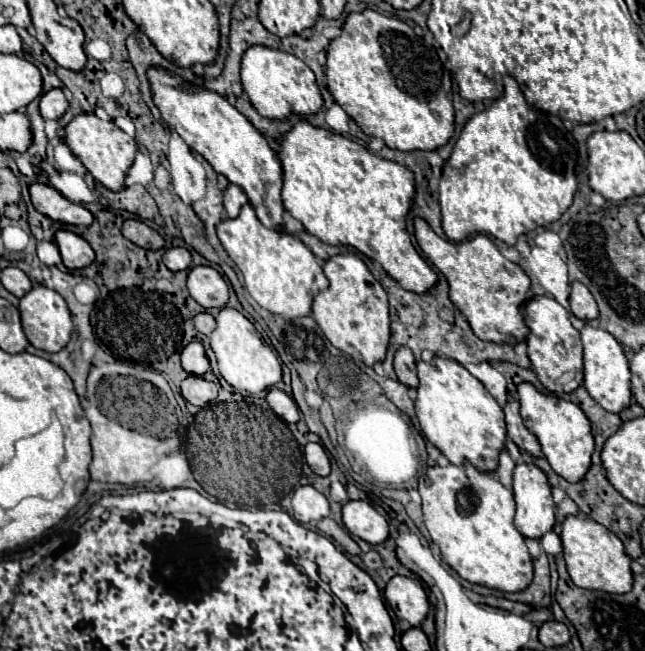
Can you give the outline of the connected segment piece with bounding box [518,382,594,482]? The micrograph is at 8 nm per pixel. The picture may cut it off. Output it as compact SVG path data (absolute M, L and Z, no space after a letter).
M530 382L518 384L518 402L524 426L538 438L552 470L568 482L582 480L590 468L590 456L594 452L594 438L590 432L590 422L584 416L584 412L576 404L560 396L542 394Z

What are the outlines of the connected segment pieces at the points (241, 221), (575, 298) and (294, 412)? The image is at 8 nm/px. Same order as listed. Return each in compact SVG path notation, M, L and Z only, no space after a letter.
M244 204L236 218L218 222L216 234L232 262L240 268L250 296L272 314L280 314L284 318L308 316L314 296L328 288L328 280L312 250L284 230L266 228L256 218L250 204Z
M572 282L572 292L570 292L568 300L570 300L570 312L576 318L580 318L584 322L590 322L590 320L598 318L596 300L582 282Z
M272 388L272 390L268 392L268 396L266 396L266 402L268 402L270 408L276 412L276 416L280 416L284 422L292 424L292 422L298 422L298 420L300 420L300 410L298 410L294 398L288 396L286 392Z

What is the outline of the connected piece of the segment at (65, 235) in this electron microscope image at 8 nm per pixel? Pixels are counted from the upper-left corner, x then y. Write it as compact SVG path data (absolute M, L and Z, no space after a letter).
M58 230L56 244L68 270L82 270L94 262L94 250L90 248L90 244L70 230Z

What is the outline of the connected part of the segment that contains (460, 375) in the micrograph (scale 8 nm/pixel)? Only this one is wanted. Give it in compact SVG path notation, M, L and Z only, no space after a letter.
M434 356L432 362L416 362L416 416L422 434L456 466L468 460L478 470L494 472L498 468L498 454L504 448L506 424L500 404L488 394L478 378L474 378L462 364L452 358Z

